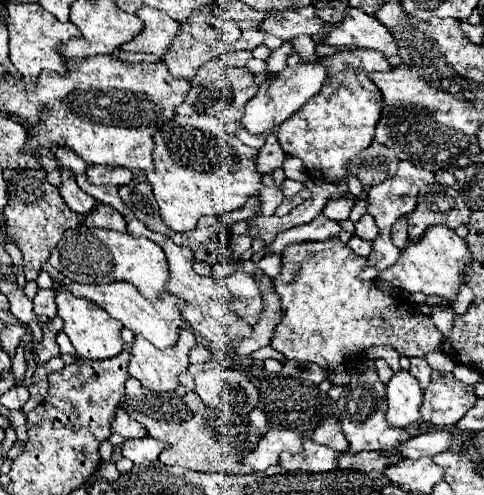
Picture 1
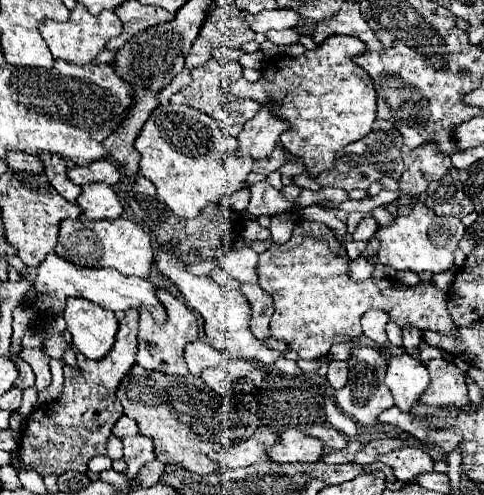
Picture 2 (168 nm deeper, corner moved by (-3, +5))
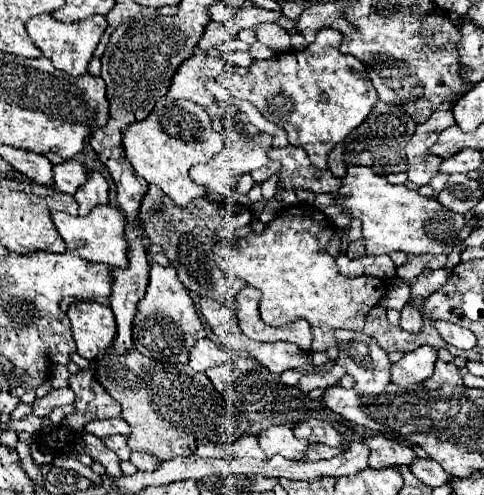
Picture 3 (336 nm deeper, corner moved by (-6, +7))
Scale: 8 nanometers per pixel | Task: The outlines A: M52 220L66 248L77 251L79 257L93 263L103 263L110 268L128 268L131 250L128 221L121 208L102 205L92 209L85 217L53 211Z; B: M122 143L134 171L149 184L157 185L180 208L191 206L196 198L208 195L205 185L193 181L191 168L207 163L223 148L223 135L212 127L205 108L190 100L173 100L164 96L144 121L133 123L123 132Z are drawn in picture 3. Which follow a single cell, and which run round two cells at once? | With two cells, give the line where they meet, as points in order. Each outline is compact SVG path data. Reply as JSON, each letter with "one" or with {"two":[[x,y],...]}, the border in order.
{"A":"one","B":"one"}

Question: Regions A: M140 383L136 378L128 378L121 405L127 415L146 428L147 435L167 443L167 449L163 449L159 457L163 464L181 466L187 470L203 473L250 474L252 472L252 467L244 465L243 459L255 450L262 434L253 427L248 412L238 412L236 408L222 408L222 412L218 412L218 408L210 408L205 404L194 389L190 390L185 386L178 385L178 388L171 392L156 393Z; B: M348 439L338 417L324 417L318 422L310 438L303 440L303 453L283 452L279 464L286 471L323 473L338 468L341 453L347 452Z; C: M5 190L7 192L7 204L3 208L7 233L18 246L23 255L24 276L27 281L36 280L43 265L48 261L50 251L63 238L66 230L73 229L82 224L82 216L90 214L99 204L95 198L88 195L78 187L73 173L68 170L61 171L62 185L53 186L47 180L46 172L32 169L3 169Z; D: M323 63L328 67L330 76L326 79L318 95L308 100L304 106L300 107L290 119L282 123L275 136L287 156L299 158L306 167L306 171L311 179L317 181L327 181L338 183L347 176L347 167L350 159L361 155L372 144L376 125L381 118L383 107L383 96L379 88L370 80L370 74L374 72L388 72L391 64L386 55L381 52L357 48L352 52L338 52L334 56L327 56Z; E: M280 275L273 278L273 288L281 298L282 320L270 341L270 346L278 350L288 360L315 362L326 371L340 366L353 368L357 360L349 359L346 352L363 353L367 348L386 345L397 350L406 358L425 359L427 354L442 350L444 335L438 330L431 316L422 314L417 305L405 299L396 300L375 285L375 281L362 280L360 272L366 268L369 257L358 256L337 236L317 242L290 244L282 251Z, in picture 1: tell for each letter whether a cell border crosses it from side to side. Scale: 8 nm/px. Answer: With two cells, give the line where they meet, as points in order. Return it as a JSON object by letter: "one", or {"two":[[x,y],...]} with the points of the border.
{"A":"one","B":{"two":[[309,438],[327,445],[340,453]]},"C":{"two":[[59,187],[58,193],[62,200],[81,216]]},"D":"one","E":"one"}

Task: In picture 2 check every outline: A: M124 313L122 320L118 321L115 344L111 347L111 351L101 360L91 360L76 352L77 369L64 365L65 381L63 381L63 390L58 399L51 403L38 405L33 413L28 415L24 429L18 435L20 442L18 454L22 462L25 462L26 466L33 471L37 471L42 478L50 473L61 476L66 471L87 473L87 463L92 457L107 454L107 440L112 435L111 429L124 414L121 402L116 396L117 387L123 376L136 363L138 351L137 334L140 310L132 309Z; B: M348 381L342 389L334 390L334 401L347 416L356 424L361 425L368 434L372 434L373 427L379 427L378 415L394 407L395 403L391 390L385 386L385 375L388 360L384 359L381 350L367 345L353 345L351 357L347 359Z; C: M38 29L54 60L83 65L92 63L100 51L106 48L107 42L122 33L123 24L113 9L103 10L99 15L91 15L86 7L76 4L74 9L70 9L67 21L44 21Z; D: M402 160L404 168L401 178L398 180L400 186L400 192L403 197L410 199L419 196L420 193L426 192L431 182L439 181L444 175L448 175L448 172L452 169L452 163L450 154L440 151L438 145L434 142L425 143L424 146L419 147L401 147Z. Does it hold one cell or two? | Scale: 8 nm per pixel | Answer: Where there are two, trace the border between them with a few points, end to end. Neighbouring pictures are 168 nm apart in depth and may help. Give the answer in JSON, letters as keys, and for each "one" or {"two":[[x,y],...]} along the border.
{"A":"one","B":"one","C":"one","D":"one"}

